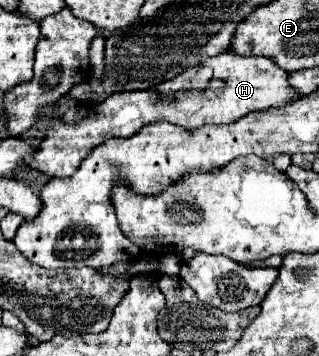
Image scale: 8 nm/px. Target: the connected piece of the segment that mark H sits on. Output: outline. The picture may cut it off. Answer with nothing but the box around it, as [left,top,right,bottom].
[26,50,300,176]

